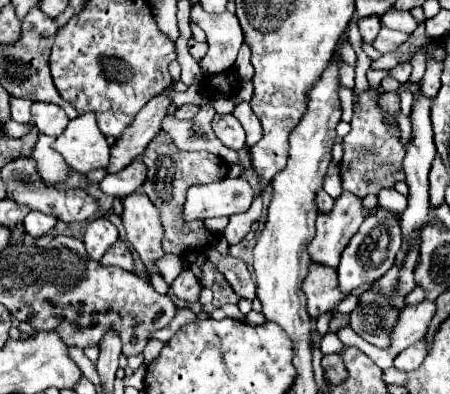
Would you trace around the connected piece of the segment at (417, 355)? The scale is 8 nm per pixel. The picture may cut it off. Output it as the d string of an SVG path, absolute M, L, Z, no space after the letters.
M421 341L419 345L413 345L413 347L407 347L405 353L399 353L399 357L395 357L393 365L395 369L399 371L415 371L419 369L419 365L423 363L425 355L427 355L427 347L425 347L425 341Z

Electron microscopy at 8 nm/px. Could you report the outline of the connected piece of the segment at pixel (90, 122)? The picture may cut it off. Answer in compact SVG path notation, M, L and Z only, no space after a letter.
M93 113L71 119L67 129L55 139L55 151L81 175L109 165L109 145Z

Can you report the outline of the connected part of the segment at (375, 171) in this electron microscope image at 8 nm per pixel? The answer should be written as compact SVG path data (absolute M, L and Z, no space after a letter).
M367 89L359 97L353 107L355 115L351 119L351 131L343 139L345 155L341 161L341 183L345 191L351 191L361 199L367 193L377 193L381 187L393 187L397 179L403 181L403 145L399 143L399 129L385 125L375 95L377 91Z

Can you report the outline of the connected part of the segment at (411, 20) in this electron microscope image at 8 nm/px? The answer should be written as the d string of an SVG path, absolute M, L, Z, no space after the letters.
M389 9L389 11L381 17L381 25L383 25L383 27L391 27L391 29L399 29L399 31L413 33L413 31L419 27L419 21L411 15L411 11Z

